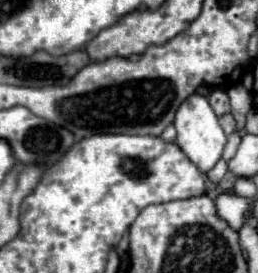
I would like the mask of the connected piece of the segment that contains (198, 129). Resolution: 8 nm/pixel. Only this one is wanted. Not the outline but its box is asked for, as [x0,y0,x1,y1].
[175,93,227,171]

